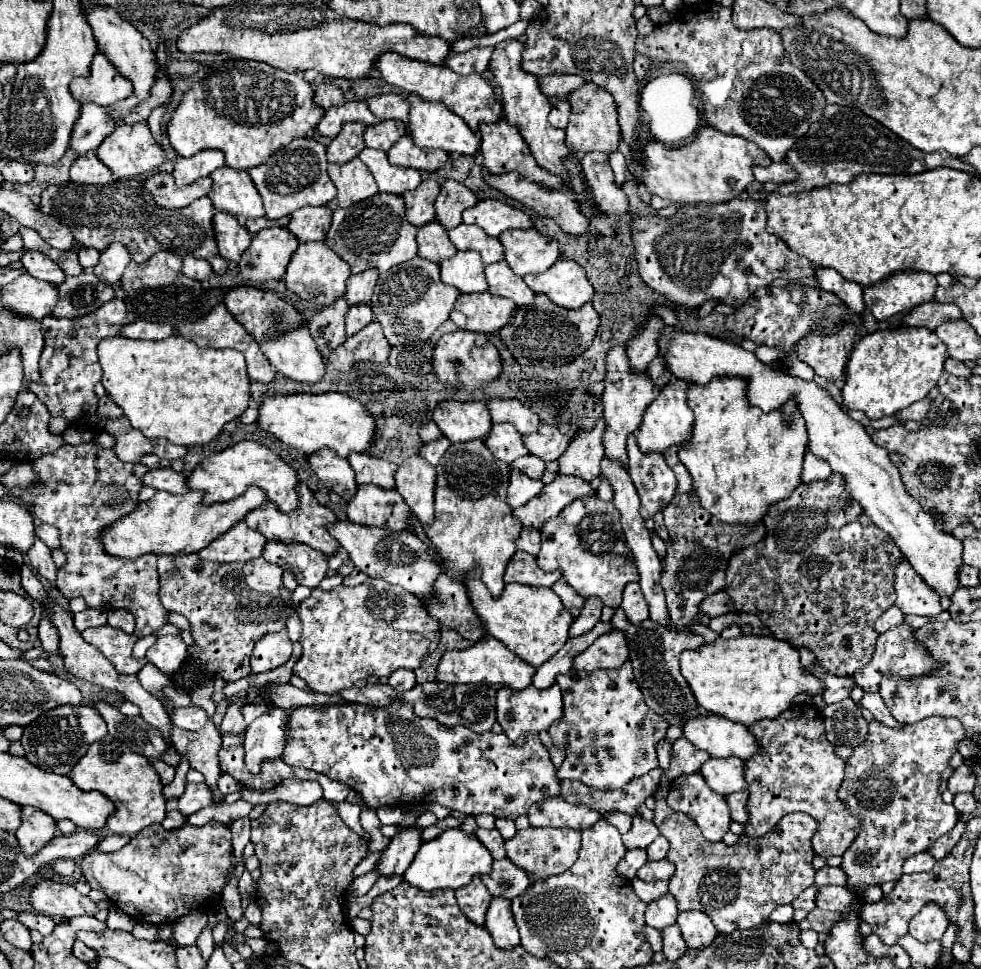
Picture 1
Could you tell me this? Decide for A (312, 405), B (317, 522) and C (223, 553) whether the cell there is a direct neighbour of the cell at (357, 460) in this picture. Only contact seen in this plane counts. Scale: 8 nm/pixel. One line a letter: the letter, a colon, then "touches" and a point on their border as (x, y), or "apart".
A: touches (357, 452)
B: apart
C: apart

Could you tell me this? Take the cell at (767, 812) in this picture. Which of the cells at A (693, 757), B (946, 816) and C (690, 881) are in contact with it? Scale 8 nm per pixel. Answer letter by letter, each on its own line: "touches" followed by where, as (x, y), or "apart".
A: apart
B: touches (846, 809)
C: touches (785, 816)

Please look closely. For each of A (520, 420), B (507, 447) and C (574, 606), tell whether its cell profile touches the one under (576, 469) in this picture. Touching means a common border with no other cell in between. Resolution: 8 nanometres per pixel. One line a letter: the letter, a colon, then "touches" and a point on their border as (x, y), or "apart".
A: apart
B: apart
C: apart

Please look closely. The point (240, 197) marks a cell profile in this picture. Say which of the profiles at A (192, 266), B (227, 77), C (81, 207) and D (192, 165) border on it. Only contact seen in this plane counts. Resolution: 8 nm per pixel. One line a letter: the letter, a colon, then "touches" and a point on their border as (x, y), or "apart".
A: apart
B: touches (235, 168)
C: touches (211, 203)
D: touches (216, 169)

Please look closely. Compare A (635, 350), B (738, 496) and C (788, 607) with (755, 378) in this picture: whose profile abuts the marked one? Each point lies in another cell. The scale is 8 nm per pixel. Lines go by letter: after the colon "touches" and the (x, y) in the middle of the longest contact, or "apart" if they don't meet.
A: touches (658, 341)
B: touches (744, 392)
C: touches (868, 516)

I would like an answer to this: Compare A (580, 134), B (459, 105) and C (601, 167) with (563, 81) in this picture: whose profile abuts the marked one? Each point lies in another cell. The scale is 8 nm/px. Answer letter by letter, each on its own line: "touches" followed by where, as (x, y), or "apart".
A: touches (575, 90)
B: apart
C: apart

